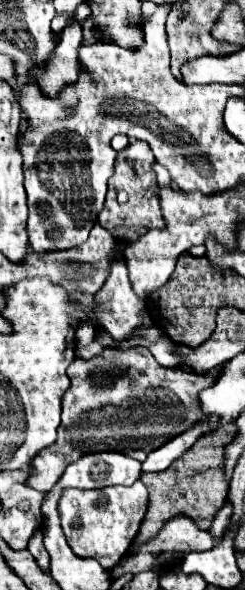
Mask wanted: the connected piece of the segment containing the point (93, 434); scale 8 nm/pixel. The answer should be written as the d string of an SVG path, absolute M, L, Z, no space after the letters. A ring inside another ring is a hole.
M145 346L129 350L105 348L91 360L75 358L67 376L71 386L63 398L57 440L33 460L29 486L41 492L51 490L65 468L83 454L117 450L143 462L145 454L163 446L173 434L185 432L185 428L203 418L197 394L215 382L213 376L197 376L189 368L161 366ZM131 366L135 366L135 370L129 370ZM147 404L151 404L151 412L147 410Z

